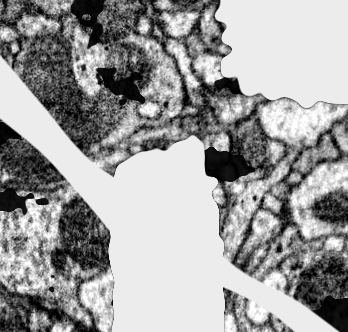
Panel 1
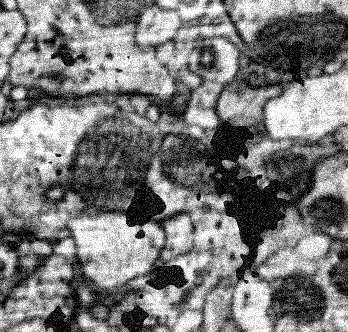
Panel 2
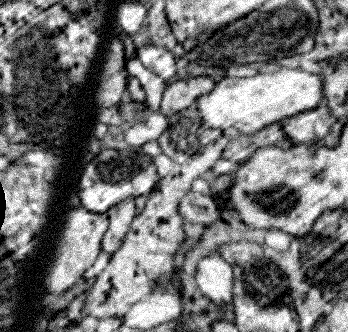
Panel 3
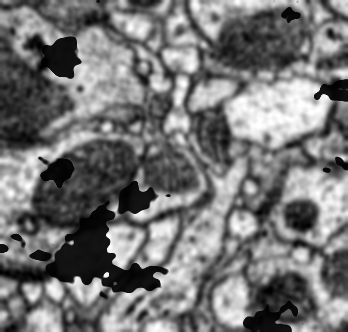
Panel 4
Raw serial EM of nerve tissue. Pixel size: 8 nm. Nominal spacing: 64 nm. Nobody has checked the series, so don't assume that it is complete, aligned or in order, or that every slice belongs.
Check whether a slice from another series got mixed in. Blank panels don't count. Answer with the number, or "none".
none

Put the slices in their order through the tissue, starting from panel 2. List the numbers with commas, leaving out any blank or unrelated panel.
2, 4, 3, 1

